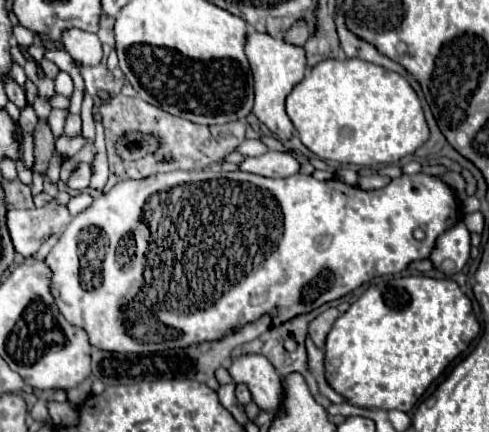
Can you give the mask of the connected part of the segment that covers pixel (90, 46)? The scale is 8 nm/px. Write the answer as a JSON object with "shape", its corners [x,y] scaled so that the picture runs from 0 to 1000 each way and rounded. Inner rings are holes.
{"shape":[[[131,67],[127,100],[151,141],[172,150],[200,150],[209,137],[209,100],[196,76],[180,76],[168,67]]]}

